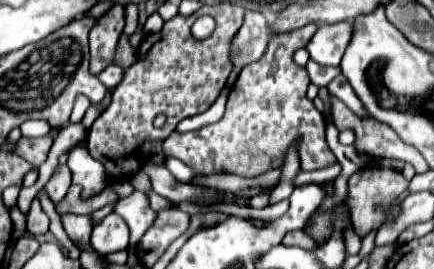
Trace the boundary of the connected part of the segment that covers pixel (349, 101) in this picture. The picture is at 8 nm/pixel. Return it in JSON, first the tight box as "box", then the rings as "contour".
{"box":[328,75,366,117],"contour":[[[340,75],[338,79],[334,79],[330,85],[328,85],[328,91],[332,93],[332,95],[336,95],[342,103],[346,103],[356,115],[360,115],[360,117],[366,117],[366,113],[364,113],[364,107],[360,105],[360,99],[356,97],[356,93],[354,93],[354,89],[350,87],[350,83],[346,81],[346,77],[344,75]]]}

